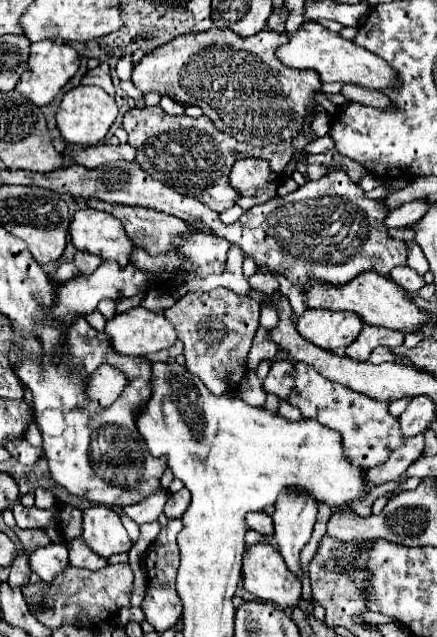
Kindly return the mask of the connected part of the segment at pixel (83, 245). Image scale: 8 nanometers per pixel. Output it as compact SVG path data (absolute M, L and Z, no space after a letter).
M81 209L73 215L69 225L71 243L79 251L99 255L103 259L113 259L121 267L129 263L129 253L133 249L119 219L105 211Z

